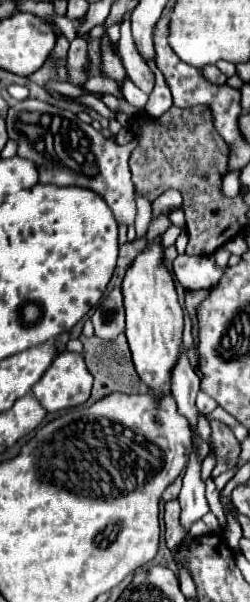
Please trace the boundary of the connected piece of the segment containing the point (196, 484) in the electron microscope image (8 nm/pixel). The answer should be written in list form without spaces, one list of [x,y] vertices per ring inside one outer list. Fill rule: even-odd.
[[[195,452],[189,458],[187,472],[183,476],[183,488],[179,494],[179,504],[181,504],[181,526],[185,530],[191,528],[197,520],[203,518],[203,514],[209,512],[209,504],[205,498],[205,482],[199,476],[201,464],[195,458]]]

